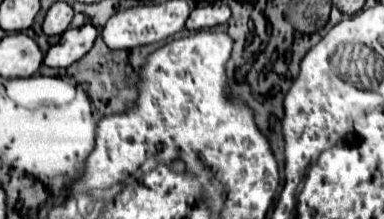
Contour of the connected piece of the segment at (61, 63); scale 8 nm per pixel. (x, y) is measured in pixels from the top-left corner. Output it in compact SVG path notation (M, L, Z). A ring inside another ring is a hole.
M83 25L79 29L67 29L61 41L49 49L45 55L45 65L49 67L69 67L89 53L97 39L97 29L93 25Z

